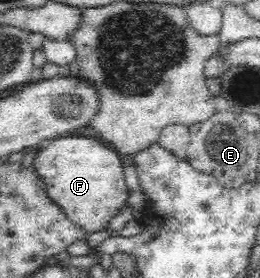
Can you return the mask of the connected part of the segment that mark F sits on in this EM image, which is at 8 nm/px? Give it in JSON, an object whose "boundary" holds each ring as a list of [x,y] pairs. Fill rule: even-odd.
{"boundary":[[[70,134],[47,140],[32,166],[44,180],[50,199],[87,234],[107,230],[108,221],[127,204],[129,189],[122,156],[94,139]]]}

